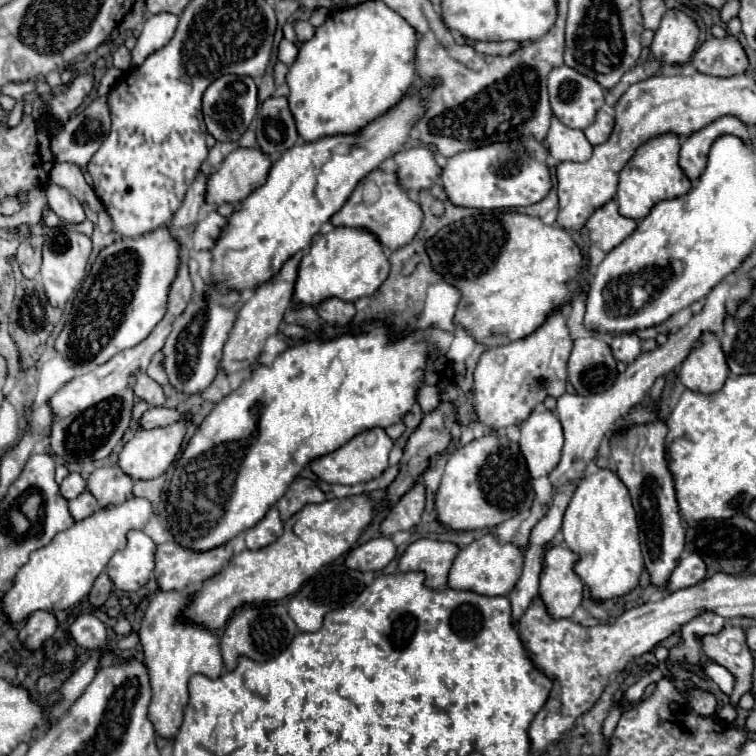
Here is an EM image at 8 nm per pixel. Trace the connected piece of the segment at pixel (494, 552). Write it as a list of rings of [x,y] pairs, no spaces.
[[[484,534],[482,538],[474,540],[466,548],[462,548],[454,560],[454,566],[450,570],[448,586],[456,590],[472,590],[476,594],[484,596],[506,596],[516,586],[520,574],[522,574],[524,554],[522,548],[506,542],[498,542],[492,534]]]

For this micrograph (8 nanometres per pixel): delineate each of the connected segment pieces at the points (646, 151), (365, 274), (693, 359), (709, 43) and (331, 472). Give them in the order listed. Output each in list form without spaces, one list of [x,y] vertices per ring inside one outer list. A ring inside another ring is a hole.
[[[672,132],[650,138],[634,152],[634,156],[620,170],[616,202],[620,206],[622,216],[642,220],[646,218],[646,214],[650,214],[654,204],[666,198],[678,198],[692,188],[690,178],[684,174],[684,170],[678,164],[678,152],[680,152],[680,138]]]
[[[336,226],[328,234],[318,234],[310,250],[302,256],[294,288],[294,302],[318,304],[322,298],[346,298],[354,302],[362,296],[374,294],[388,278],[390,262],[378,236],[364,228]]]
[[[704,332],[700,346],[692,348],[680,364],[678,376],[686,388],[702,394],[712,394],[724,386],[728,372],[730,370],[720,348],[720,338],[714,332]]]
[[[736,36],[710,38],[694,54],[692,66],[710,76],[736,76],[750,68],[748,56]]]
[[[384,428],[364,430],[364,432],[356,434],[352,440],[348,440],[344,446],[340,446],[338,450],[334,450],[330,454],[324,454],[320,458],[314,458],[310,462],[310,468],[320,480],[324,480],[328,484],[354,486],[354,484],[362,484],[362,482],[378,478],[388,468],[388,454],[390,454],[390,450],[392,450],[392,440],[384,432]]]

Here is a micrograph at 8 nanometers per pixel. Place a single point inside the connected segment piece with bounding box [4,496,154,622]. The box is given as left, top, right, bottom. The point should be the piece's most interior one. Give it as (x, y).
(60, 574)

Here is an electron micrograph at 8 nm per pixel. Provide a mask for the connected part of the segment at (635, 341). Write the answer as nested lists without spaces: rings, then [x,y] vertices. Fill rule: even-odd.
[[[618,334],[610,342],[614,358],[620,362],[632,362],[642,354],[642,340],[636,334]]]

